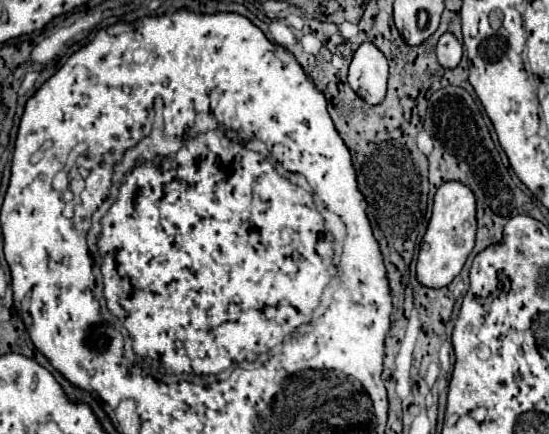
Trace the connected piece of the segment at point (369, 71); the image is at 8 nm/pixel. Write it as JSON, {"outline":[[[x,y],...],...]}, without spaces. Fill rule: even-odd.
{"outline":[[[367,42],[353,54],[349,84],[367,104],[377,106],[383,102],[387,92],[387,60],[373,44]]]}

